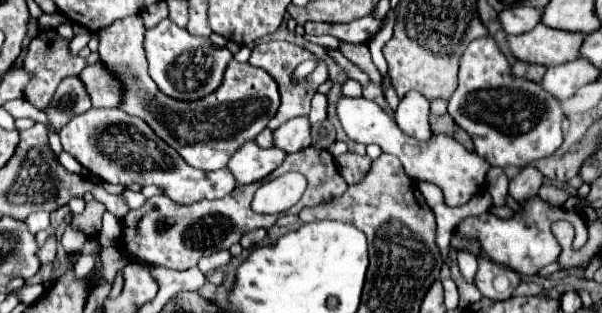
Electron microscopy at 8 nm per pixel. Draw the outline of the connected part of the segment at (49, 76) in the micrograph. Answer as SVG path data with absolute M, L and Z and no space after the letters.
M47 29L47 31L41 31L33 41L31 41L31 53L27 55L25 59L25 71L31 73L31 81L25 85L23 89L23 97L25 101L29 101L33 107L45 111L49 107L49 101L53 99L53 93L55 93L55 87L59 85L61 79L65 79L67 75L73 75L73 73L81 73L81 69L85 69L87 65L91 63L97 63L99 61L99 55L97 53L91 53L87 59L81 59L81 57L75 57L71 55L69 51L69 41L65 41L55 29Z

